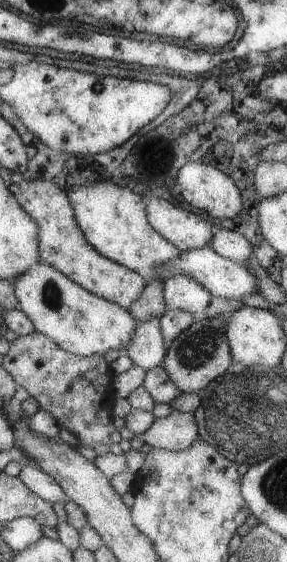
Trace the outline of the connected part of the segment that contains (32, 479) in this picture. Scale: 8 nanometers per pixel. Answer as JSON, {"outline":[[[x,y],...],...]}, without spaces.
{"outline":[[[22,466],[22,470],[17,477],[29,491],[32,491],[38,498],[50,505],[54,505],[54,503],[64,504],[68,501],[58,483],[55,483],[50,475],[47,475],[36,466]]]}

